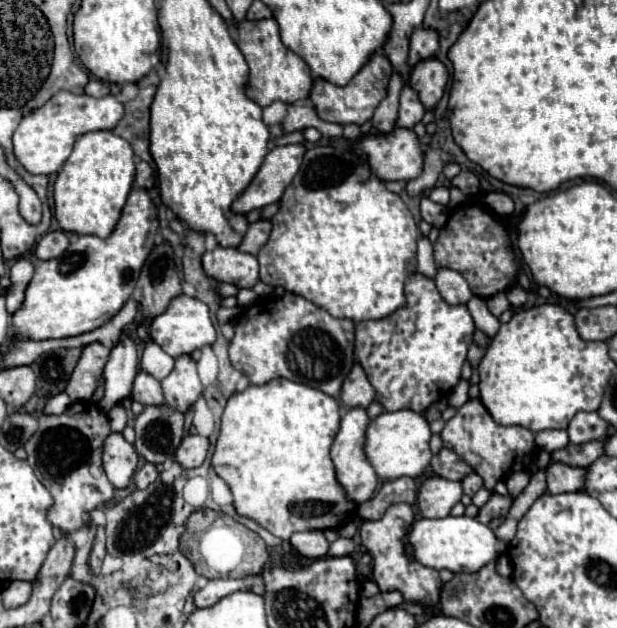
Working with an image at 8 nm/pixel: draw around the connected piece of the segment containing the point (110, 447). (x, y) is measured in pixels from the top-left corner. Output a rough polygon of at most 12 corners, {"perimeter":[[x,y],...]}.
{"perimeter":[[122,433],[104,443],[104,471],[116,489],[126,489],[138,455]]}

